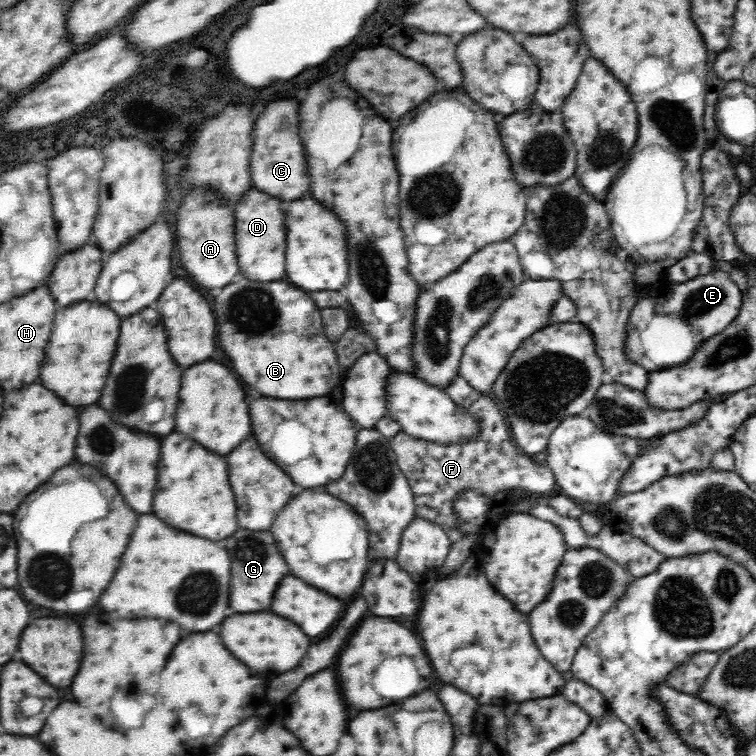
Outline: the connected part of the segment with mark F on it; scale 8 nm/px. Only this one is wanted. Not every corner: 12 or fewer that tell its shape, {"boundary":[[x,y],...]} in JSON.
{"boundary":[[456,374],[443,390],[481,437],[390,438],[417,516],[461,536],[455,498],[548,492],[547,461],[517,446],[491,393]]}

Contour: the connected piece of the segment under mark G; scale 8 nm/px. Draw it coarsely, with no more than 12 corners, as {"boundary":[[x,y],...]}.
{"boundary":[[238,530],[230,608],[268,610],[290,574],[270,532]]}

